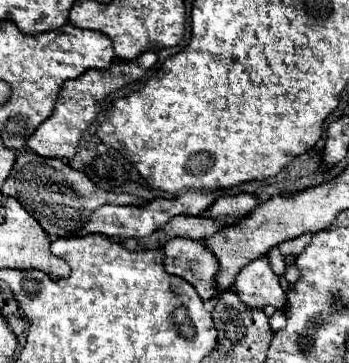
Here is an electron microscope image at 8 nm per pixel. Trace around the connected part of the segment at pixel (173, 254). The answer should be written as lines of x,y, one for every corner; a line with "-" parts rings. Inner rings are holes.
174,238
164,244
164,252
164,268
170,274
188,280
202,300
216,296
216,274
220,270
218,260
202,242
192,238

